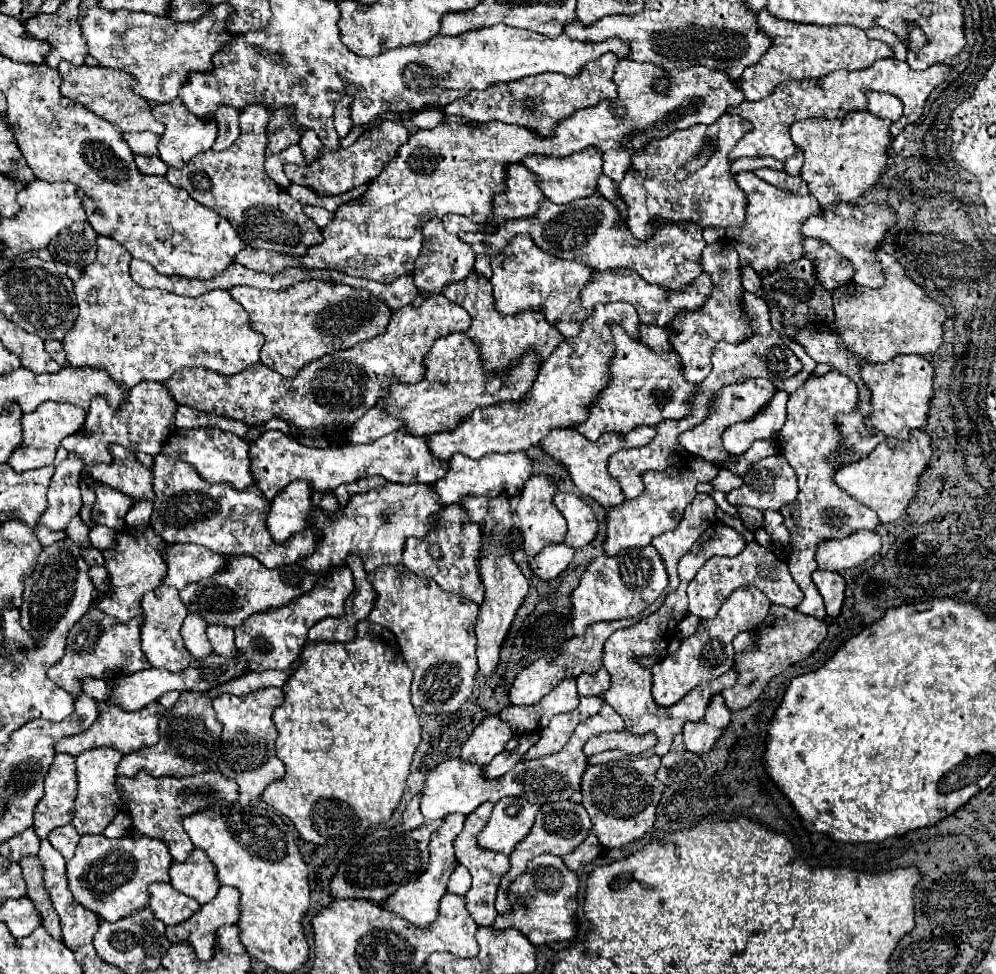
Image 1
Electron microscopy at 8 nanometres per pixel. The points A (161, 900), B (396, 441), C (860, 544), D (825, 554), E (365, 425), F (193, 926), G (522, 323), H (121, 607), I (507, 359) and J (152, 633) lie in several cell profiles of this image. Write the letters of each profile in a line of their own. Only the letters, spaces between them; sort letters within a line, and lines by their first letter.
A
B
C D
E
F
G I
H
J

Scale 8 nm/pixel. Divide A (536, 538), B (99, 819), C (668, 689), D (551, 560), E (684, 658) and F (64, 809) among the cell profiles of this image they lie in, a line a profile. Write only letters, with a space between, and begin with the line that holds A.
A
B
C E
D
F

